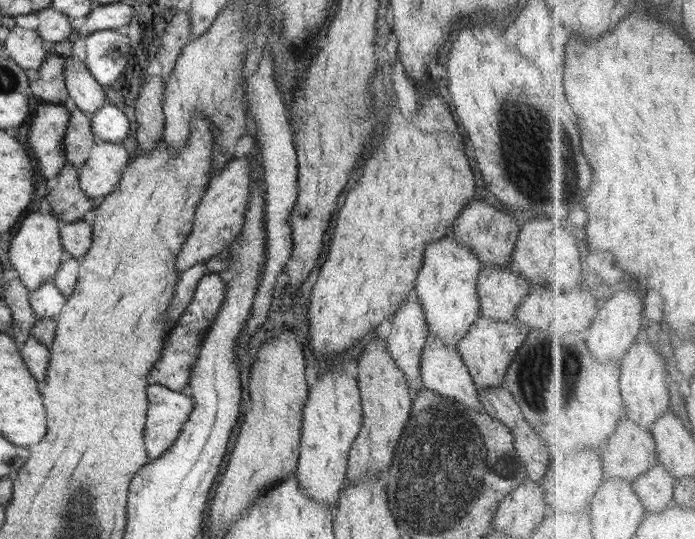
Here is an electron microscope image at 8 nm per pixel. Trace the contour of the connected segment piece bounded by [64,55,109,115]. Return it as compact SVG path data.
M74 55L65 58L64 78L69 97L78 109L90 115L109 102L102 86L86 68L84 62L76 60Z

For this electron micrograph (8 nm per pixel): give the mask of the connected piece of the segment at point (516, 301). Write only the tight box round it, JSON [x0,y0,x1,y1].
[476,266,531,321]

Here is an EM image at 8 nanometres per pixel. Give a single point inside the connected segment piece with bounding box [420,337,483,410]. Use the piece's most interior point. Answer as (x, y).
(442, 370)

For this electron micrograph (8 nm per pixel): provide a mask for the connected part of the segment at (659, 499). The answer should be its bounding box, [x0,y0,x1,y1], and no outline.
[633,462,678,513]

